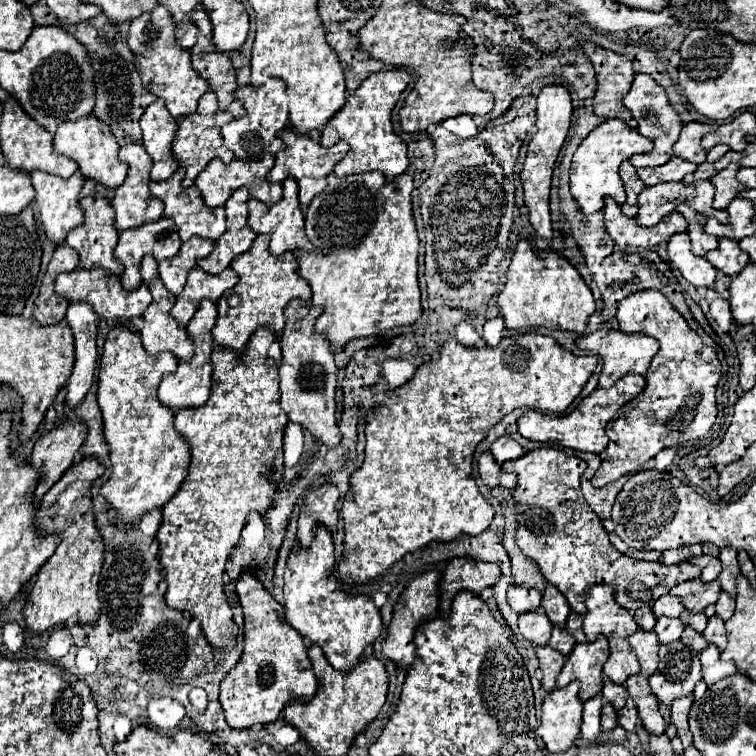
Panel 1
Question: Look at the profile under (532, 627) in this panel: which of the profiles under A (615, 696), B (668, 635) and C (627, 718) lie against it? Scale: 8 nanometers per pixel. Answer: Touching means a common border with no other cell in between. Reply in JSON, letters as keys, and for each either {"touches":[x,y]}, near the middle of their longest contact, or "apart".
{"A":"apart","B":"apart","C":"apart"}

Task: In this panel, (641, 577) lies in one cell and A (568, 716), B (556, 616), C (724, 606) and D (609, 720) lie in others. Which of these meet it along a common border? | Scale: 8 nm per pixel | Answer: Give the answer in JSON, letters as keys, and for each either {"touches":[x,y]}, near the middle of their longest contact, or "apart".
{"A":"apart","B":{"touches":[561,593]},"C":"apart","D":"apart"}

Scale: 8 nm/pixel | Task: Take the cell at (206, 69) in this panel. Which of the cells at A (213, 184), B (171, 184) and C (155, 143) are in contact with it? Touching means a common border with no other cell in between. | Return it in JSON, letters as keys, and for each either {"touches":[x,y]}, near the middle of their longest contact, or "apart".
{"A":"apart","B":"apart","C":"apart"}

